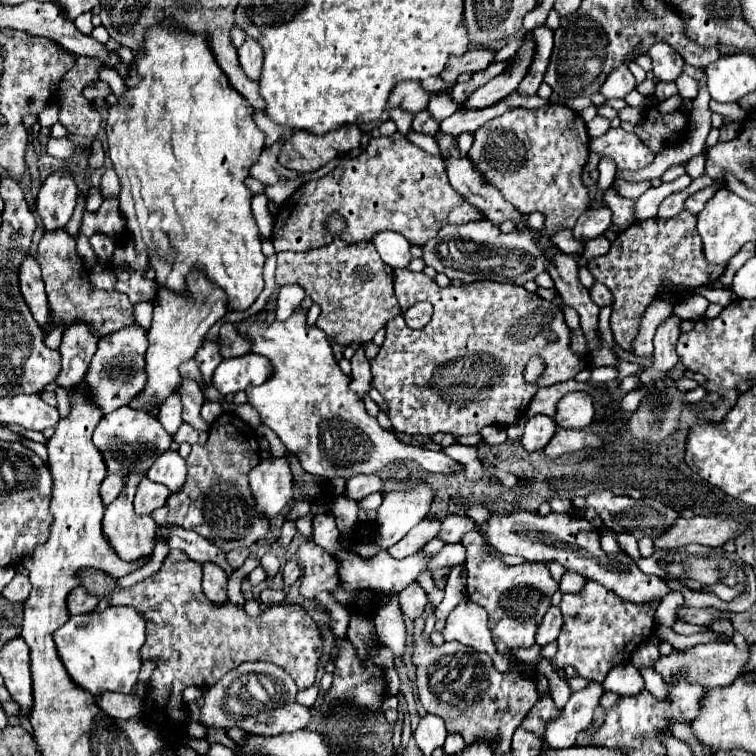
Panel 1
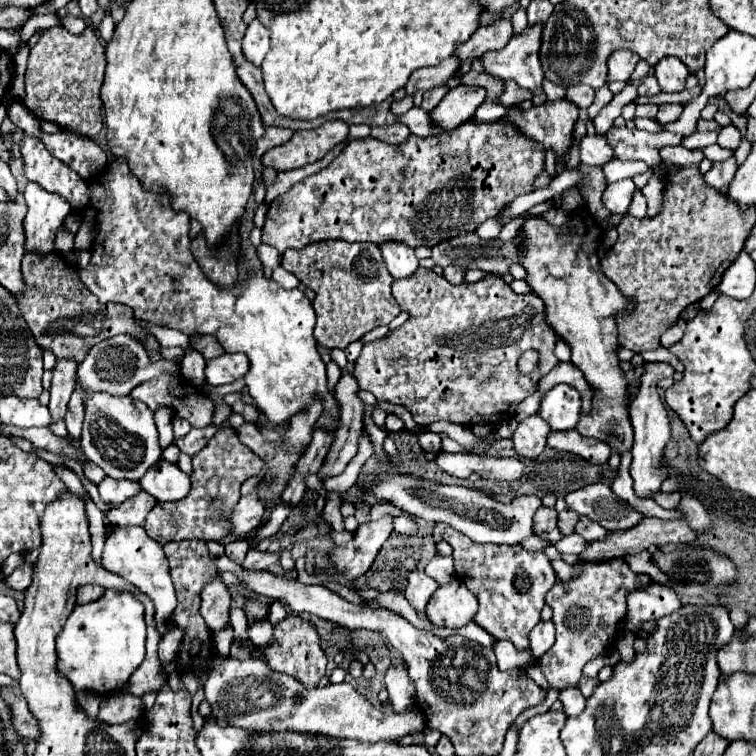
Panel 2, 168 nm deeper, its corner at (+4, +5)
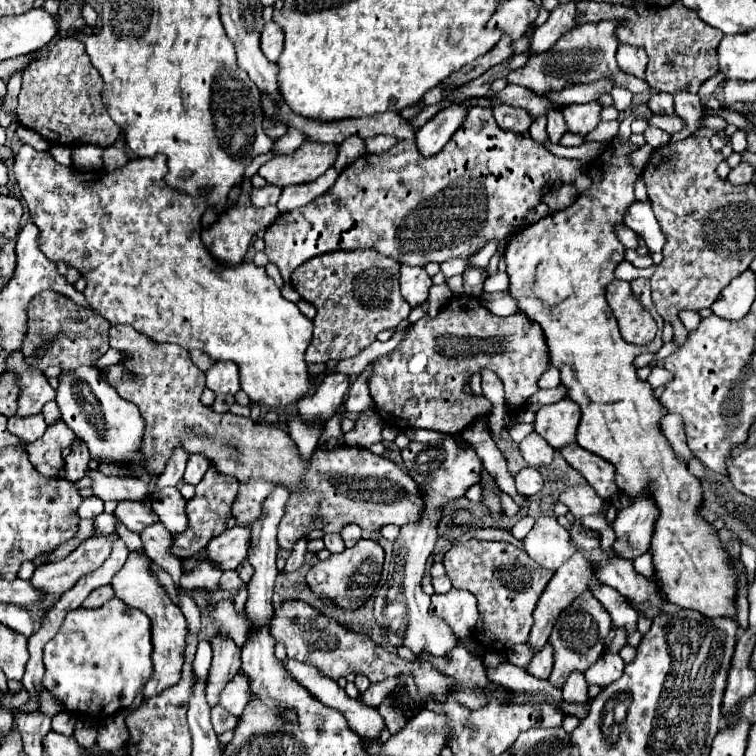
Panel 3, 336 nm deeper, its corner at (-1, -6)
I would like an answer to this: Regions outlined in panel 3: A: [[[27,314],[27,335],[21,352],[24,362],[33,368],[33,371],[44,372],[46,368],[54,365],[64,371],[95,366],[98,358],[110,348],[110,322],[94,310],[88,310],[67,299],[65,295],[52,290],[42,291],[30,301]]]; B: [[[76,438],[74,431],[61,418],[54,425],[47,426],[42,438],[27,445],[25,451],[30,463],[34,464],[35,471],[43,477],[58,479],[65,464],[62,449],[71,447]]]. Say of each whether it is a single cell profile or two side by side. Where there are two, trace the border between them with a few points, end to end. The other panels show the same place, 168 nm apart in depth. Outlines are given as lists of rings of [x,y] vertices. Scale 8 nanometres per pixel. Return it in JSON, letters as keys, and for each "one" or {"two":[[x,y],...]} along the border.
{"A":"one","B":"one"}

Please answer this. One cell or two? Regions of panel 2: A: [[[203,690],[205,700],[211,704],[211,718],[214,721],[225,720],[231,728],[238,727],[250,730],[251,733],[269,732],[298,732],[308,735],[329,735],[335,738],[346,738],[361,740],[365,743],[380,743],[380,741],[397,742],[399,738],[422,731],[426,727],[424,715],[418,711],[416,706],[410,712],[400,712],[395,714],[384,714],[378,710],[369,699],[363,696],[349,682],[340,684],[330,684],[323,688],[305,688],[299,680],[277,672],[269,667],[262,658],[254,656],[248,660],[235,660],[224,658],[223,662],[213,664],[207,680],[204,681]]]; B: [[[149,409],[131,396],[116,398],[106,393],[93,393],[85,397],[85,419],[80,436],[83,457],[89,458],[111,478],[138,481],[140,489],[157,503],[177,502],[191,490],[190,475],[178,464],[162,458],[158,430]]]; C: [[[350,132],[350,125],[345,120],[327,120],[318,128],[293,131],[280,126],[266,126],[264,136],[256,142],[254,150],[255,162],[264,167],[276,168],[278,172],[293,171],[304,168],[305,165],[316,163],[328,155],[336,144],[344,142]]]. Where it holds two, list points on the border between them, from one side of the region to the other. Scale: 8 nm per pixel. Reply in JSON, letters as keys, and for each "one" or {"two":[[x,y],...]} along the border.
{"A":"one","B":{"two":[[161,458],[149,469],[137,480]]},"C":{"two":[[294,131],[285,142],[271,147],[260,158],[259,162]]}}

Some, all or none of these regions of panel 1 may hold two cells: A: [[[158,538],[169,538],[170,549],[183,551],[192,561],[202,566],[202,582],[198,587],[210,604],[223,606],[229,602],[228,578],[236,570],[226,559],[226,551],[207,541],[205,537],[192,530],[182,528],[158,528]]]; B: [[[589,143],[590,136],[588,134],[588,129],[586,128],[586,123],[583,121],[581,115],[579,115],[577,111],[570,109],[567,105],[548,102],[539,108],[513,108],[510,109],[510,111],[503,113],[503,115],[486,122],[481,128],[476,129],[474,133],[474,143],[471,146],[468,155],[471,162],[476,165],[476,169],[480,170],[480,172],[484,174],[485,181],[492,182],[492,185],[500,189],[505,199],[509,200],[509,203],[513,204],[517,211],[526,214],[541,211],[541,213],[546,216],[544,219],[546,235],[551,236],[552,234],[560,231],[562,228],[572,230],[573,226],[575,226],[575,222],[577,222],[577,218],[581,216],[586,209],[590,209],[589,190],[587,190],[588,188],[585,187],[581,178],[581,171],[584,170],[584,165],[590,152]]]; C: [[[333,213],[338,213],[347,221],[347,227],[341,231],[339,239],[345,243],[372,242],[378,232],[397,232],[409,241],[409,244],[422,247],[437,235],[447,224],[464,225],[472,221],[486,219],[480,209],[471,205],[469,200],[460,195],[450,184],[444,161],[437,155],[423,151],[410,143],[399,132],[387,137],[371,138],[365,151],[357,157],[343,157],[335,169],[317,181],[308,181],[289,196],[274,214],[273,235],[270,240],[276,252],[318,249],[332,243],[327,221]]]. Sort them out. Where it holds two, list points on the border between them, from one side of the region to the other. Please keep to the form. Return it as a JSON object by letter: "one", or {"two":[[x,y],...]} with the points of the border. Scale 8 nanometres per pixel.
{"A":{"two":[[201,565],[203,563],[216,564],[227,578]]},"B":"one","C":"one"}

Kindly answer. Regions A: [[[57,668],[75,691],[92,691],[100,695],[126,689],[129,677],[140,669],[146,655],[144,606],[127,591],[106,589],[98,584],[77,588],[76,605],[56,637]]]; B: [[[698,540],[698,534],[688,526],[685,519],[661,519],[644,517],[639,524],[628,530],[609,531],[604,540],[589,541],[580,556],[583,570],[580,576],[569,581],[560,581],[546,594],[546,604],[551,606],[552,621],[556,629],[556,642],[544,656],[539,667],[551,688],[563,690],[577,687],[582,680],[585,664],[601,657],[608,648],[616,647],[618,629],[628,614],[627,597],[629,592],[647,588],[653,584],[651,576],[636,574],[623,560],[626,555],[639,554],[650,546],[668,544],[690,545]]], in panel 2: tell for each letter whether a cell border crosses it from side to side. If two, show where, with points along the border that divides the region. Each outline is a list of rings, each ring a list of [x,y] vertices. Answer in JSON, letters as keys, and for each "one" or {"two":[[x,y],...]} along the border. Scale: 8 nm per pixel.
{"A":{"two":[[106,589],[96,599],[76,604]]},"B":{"two":[[622,559],[610,558],[606,561],[582,562]]}}

